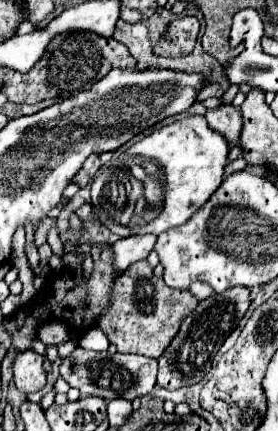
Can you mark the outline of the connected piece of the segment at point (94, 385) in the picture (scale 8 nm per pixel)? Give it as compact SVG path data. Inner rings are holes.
M76 348L68 358L60 364L60 376L82 392L82 396L100 396L104 400L114 398L142 398L156 384L156 360L140 354L108 354L108 352L90 352L84 348Z

